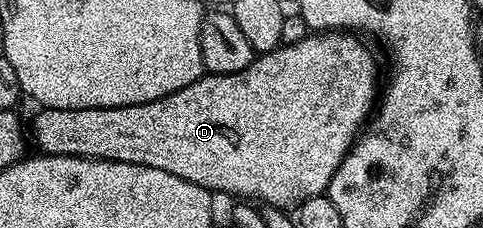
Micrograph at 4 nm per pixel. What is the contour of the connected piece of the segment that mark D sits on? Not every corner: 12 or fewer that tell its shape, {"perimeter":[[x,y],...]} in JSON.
{"perimeter":[[349,31],[120,108],[42,107],[43,155],[296,209],[380,95]]}

